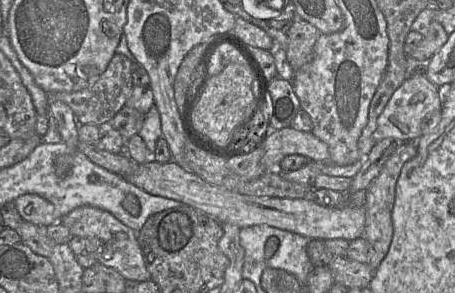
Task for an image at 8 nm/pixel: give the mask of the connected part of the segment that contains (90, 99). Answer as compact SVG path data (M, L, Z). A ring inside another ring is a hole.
M115 53L106 70L91 86L75 92L47 93L47 103L62 101L73 111L79 124L94 124L99 126L110 122L119 110L126 104L134 87L132 79L132 60L125 55Z

